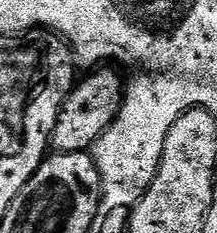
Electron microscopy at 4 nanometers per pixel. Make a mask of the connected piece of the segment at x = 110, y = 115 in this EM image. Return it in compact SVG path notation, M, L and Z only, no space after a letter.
M105 65L94 75L89 75L85 80L73 88L73 92L65 98L65 104L61 107L59 121L55 121L51 147L54 152L75 153L76 151L89 151L97 138L115 122L117 114L121 108L121 101L125 98L125 89L123 86L123 75L121 75L112 66Z

